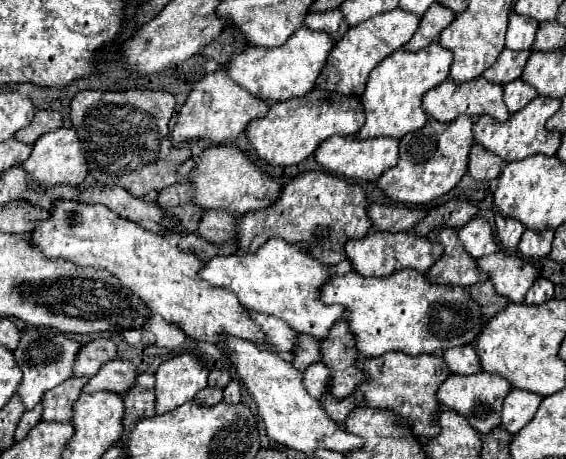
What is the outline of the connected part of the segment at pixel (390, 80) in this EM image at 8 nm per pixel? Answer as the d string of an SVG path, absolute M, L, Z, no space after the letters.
M433 41L431 45L415 53L399 49L391 53L387 59L383 59L383 63L379 63L375 71L371 71L367 87L361 95L365 125L357 131L355 137L357 139L369 139L369 137L401 139L411 131L419 131L427 123L427 115L421 109L421 97L425 91L437 87L447 79L451 59L453 59L451 51L443 49L437 41Z

